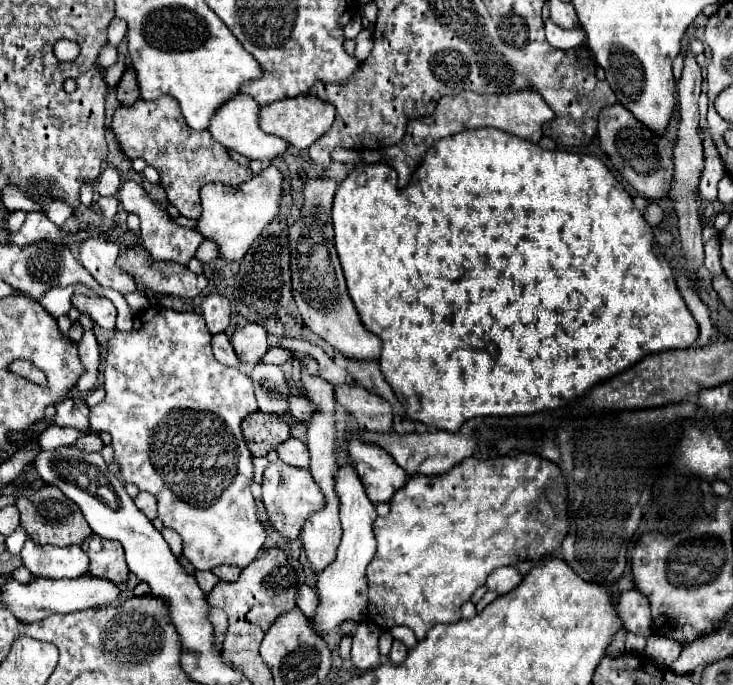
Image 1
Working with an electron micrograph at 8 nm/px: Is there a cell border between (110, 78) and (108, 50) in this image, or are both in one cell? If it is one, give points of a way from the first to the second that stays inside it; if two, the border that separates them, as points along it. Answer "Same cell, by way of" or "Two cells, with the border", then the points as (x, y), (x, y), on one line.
Two cells, with the border (101, 68), (108, 68), (114, 65), (114, 63), (116, 63), (117, 61), (118, 55)

